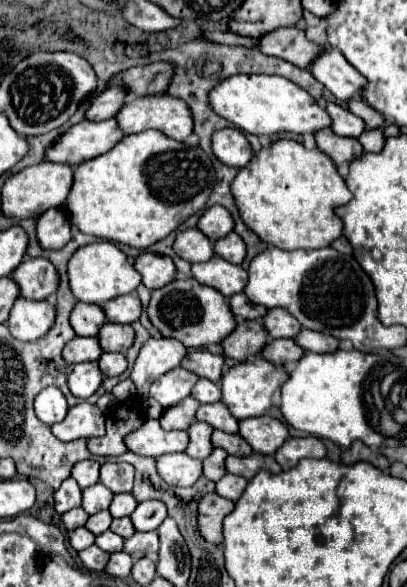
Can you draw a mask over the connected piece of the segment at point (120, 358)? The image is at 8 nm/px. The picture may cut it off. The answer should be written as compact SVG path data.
M104 353L98 359L98 367L106 377L118 377L126 371L128 363L126 363L126 357L122 353Z

